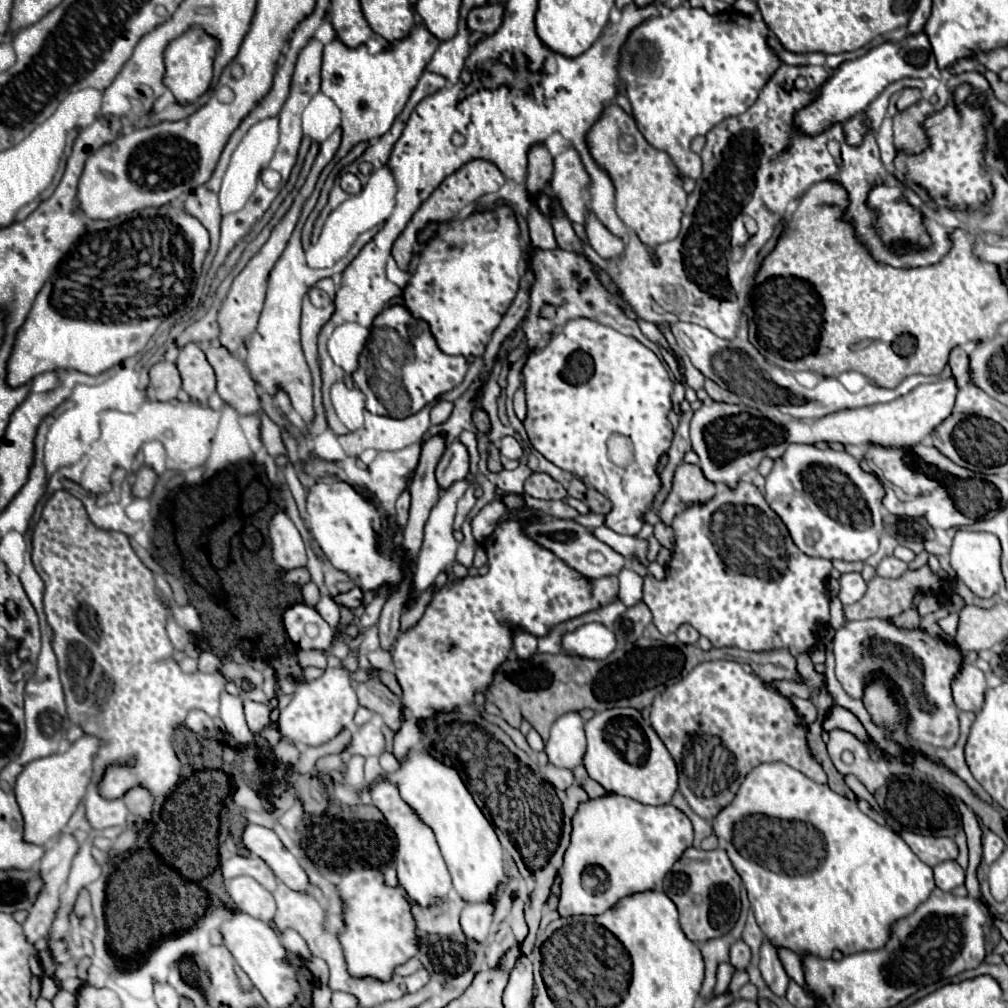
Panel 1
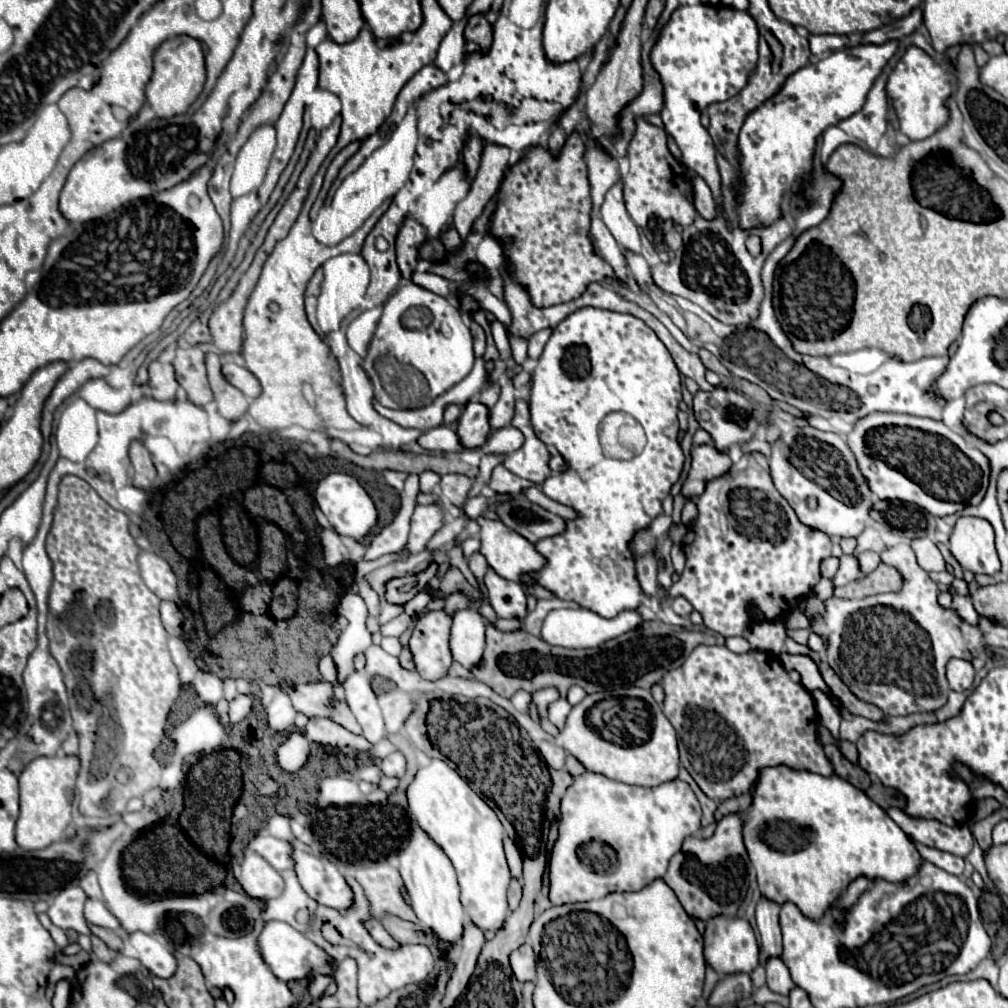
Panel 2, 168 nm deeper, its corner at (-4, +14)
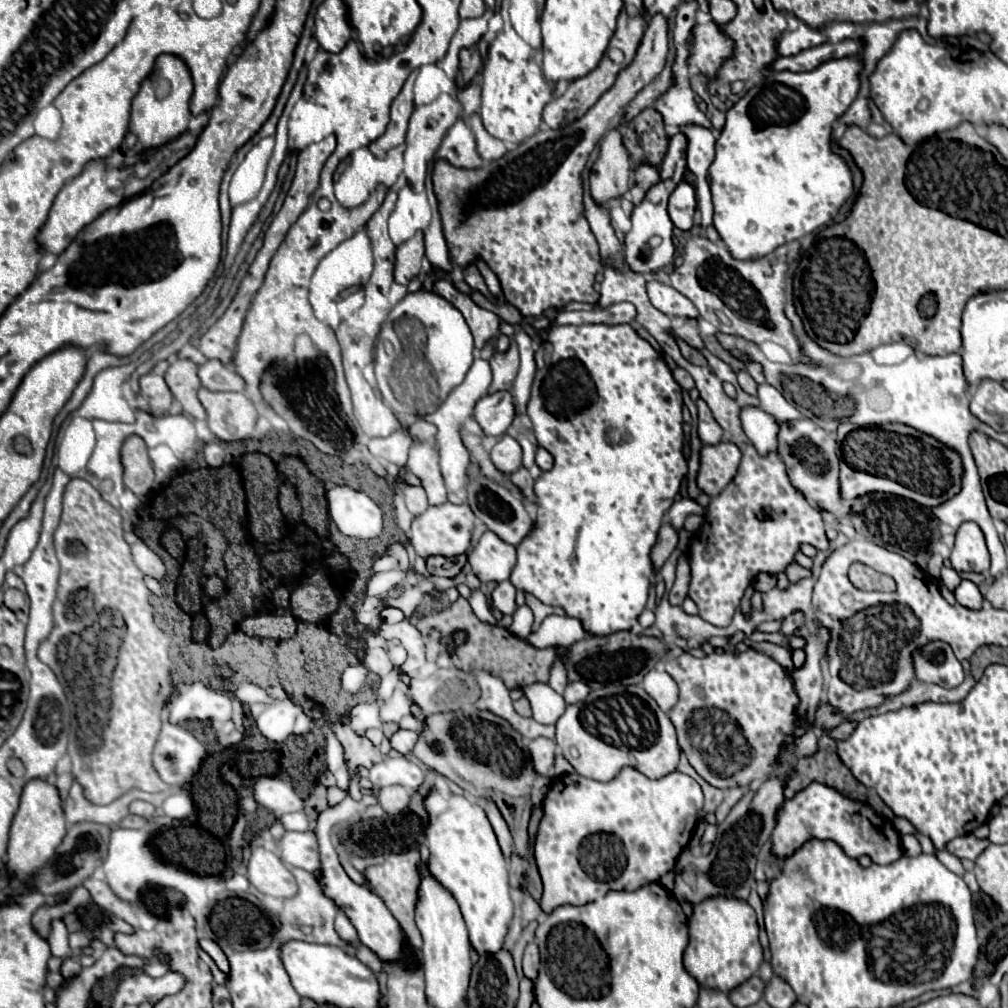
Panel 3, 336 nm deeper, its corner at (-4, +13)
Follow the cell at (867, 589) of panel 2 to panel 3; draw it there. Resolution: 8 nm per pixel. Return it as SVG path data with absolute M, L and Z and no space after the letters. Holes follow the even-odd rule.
M863 563L851 565L849 581L861 591L893 591L893 587L895 587L891 577L887 577L883 573L877 573L875 569L871 569Z

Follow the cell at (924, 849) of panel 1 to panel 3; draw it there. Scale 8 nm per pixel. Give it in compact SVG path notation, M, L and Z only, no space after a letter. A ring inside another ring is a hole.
M967 833L967 835L951 839L945 849L949 853L953 853L955 857L959 857L959 859L971 859L971 861L975 861L977 855L987 847L987 843L989 841L981 841L973 833Z

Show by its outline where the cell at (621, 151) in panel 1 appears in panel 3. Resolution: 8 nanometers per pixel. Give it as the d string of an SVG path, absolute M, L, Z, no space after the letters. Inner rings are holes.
M641 163L633 169L633 183L631 183L631 203L637 205L641 203L641 199L647 195L649 187L657 185L661 181L659 177L659 167L657 165L649 165L649 163Z

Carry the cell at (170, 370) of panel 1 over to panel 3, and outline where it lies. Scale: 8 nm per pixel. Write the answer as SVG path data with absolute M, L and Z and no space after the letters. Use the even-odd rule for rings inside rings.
M147 373L139 379L141 383L141 395L147 399L149 403L149 411L153 415L161 415L169 409L171 401L173 401L173 393L171 389L167 387L165 379L161 375L155 375L155 373Z

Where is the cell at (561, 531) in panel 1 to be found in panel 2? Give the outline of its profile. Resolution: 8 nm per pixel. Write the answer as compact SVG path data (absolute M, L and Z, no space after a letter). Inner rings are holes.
M511 498L505 502L495 502L491 510L497 514L497 518L521 534L529 542L537 542L547 536L561 534L565 530L565 520L557 514L551 514L543 510L541 506L525 500L525 498Z

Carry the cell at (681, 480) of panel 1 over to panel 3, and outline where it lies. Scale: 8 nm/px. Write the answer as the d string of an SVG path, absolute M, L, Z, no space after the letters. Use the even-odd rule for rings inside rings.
M717 443L701 447L701 465L697 487L707 495L717 495L737 473L741 451L733 443Z

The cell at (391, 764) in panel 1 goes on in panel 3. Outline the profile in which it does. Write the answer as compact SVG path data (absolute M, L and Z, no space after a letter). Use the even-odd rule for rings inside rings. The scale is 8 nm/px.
M385 757L369 771L369 779L373 785L403 785L409 789L417 789L423 783L423 771L417 763L405 757Z

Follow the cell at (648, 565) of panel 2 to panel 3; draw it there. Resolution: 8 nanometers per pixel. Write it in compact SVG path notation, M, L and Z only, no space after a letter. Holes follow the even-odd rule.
M663 523L663 527L659 529L659 535L657 535L657 543L651 549L651 561L653 561L655 571L659 571L663 567L663 563L667 561L667 557L671 555L671 551L675 547L677 547L677 531L669 523Z

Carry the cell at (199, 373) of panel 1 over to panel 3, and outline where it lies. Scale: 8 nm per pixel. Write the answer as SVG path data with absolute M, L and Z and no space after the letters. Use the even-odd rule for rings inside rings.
M175 359L165 373L165 381L173 397L183 405L185 415L195 419L207 417L207 411L197 397L197 391L201 387L201 381L197 375L197 363L193 363L191 359Z

